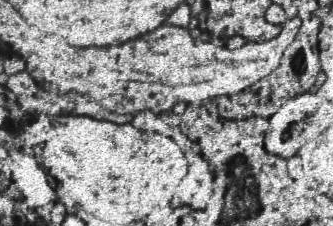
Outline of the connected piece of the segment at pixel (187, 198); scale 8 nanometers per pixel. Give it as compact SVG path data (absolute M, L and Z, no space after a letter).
M196 158L178 186L178 200L190 208L204 210L214 194L214 174L206 158Z

